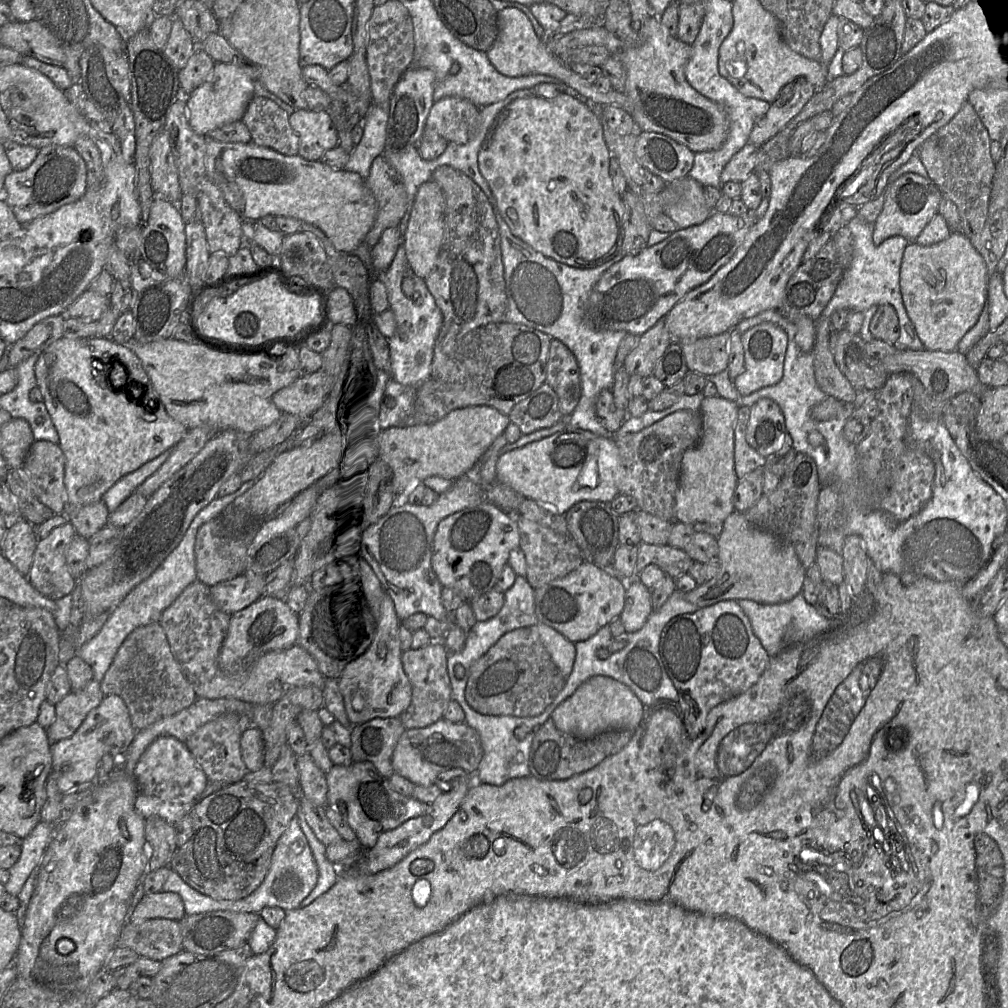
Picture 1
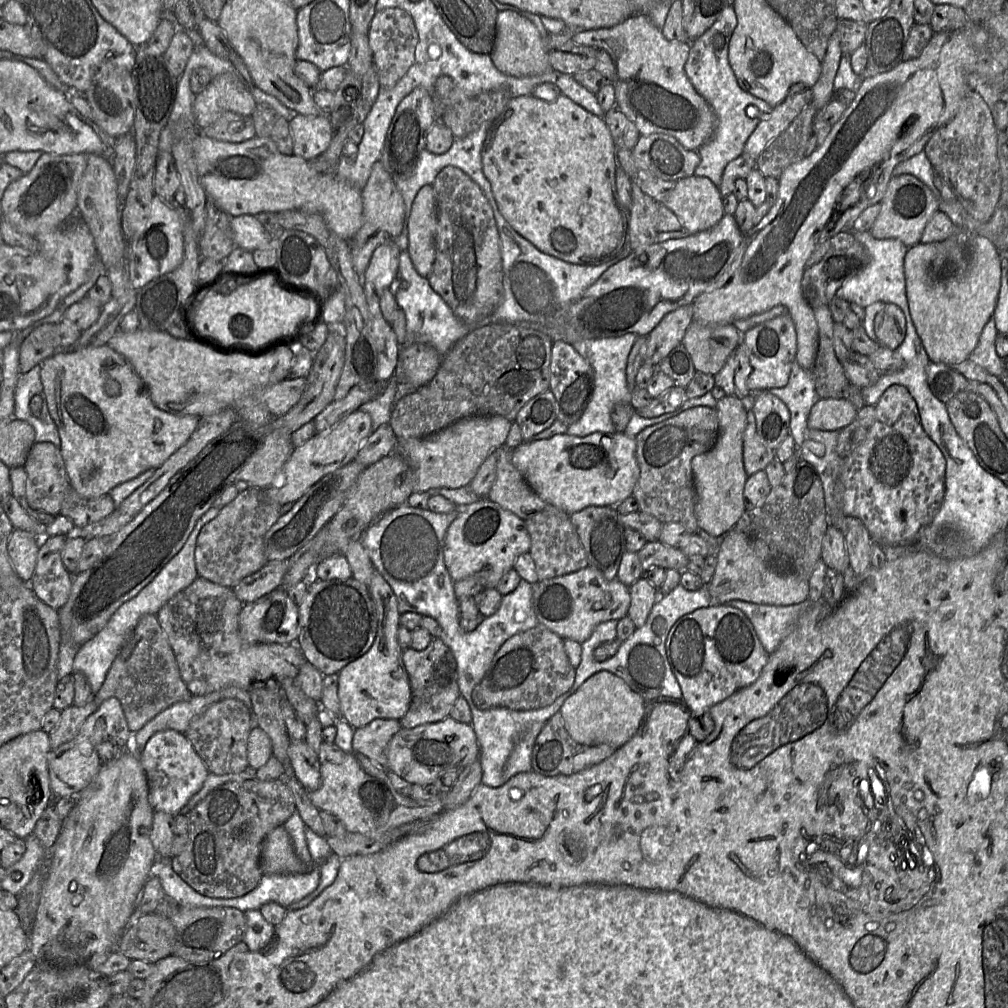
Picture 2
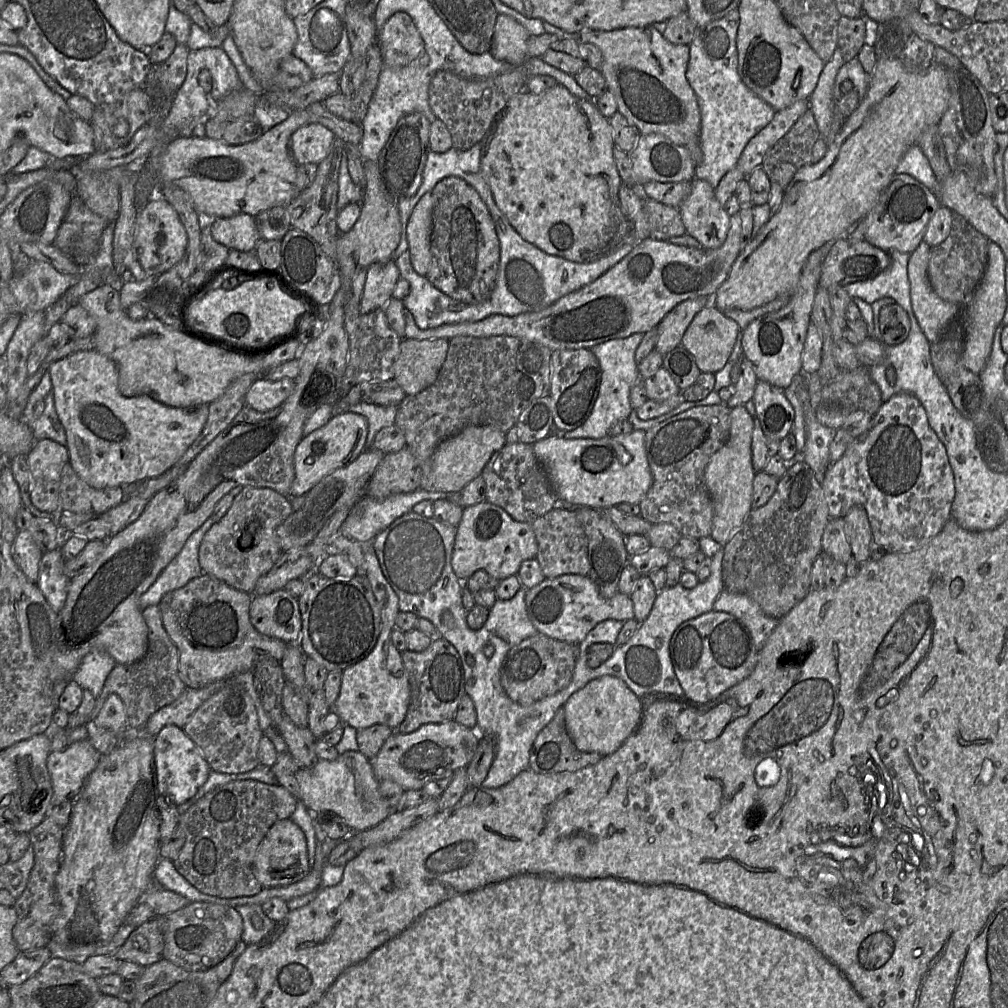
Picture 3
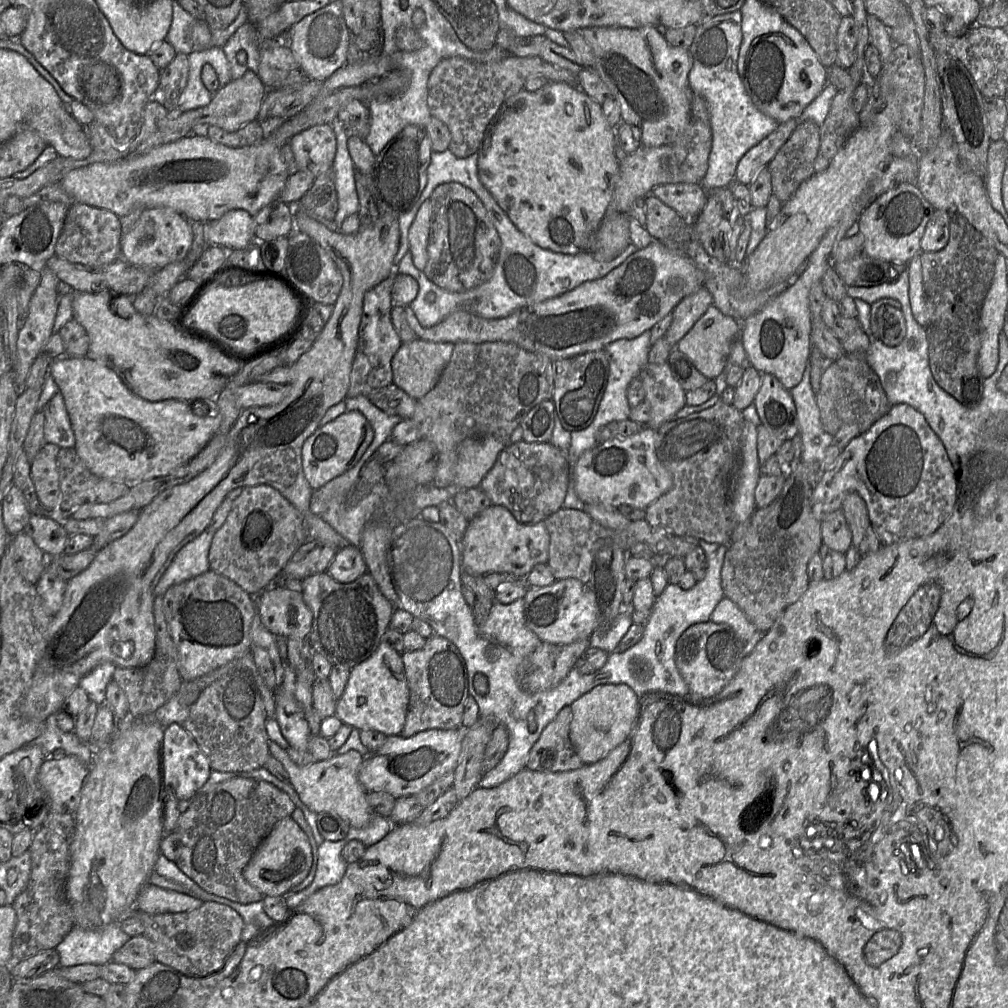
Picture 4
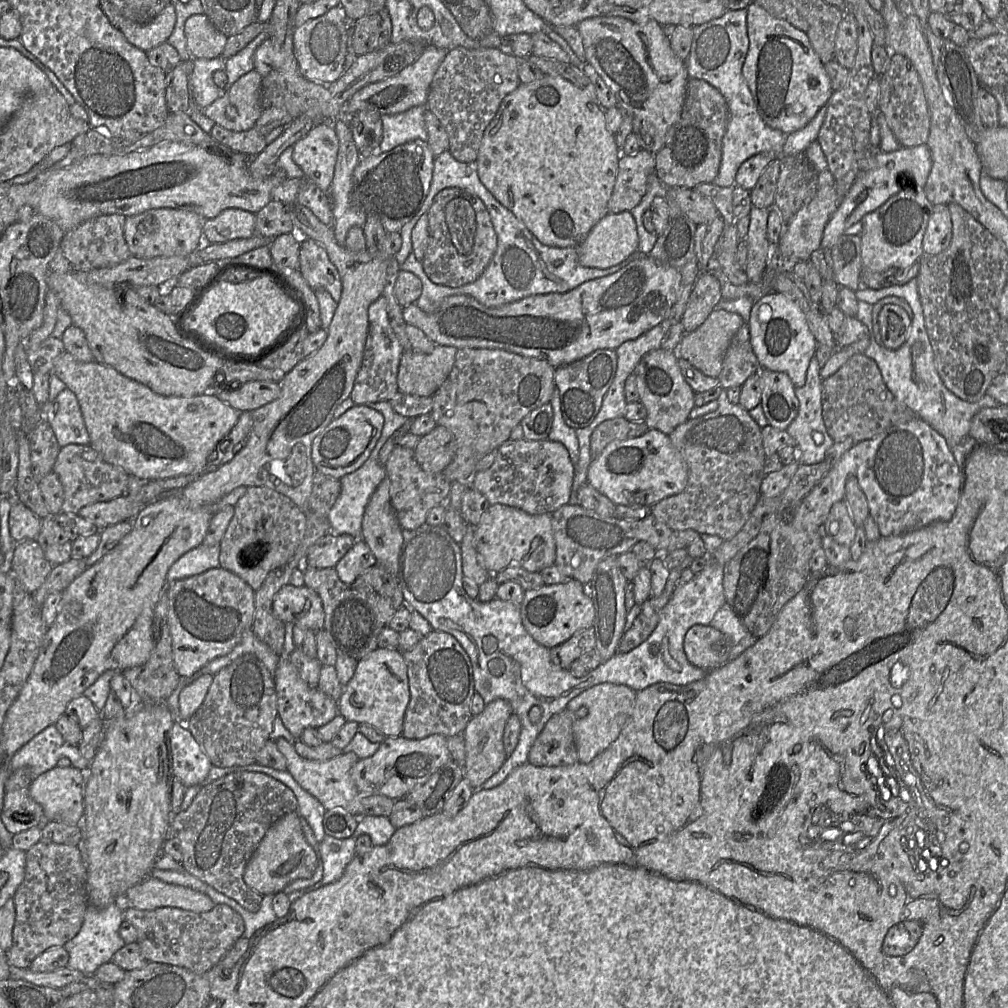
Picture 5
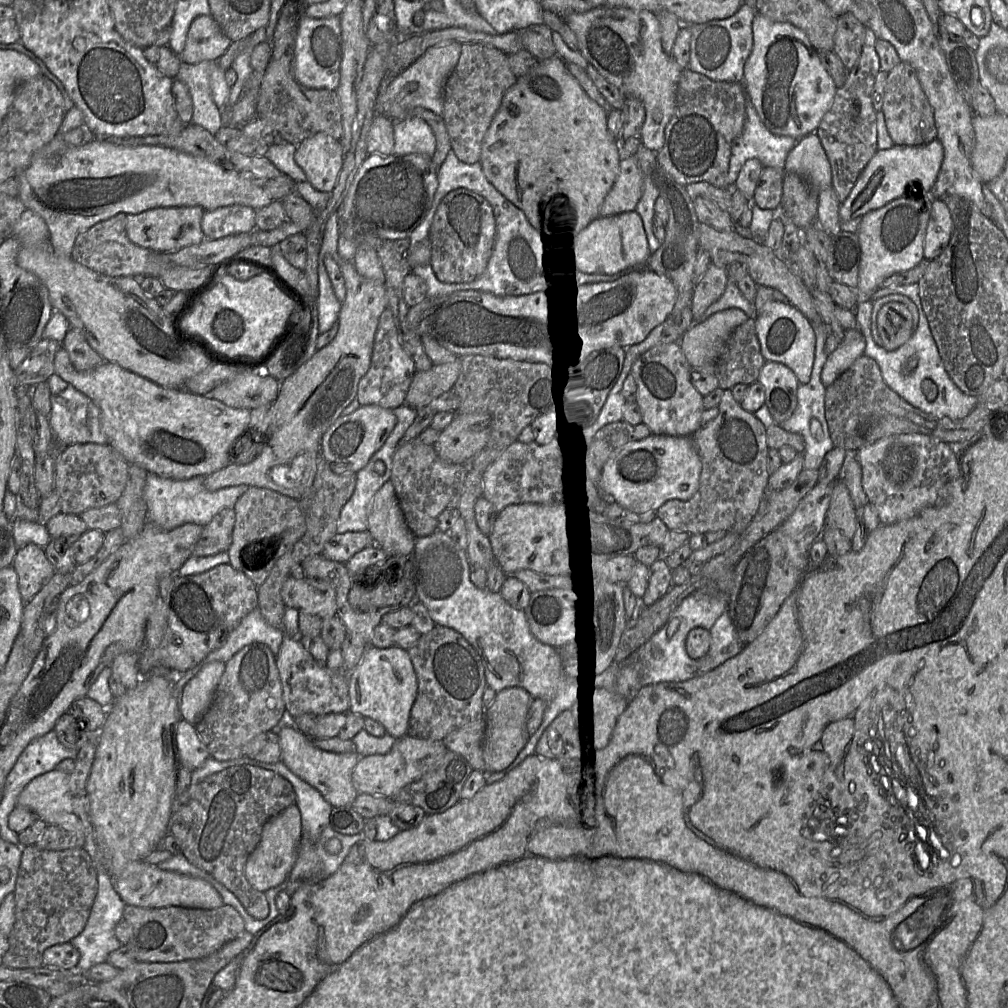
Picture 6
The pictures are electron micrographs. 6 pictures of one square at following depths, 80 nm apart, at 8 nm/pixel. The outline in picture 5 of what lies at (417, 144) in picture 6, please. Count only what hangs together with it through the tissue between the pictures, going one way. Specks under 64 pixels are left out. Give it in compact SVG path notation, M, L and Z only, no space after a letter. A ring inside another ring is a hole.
M416 106L395 115L381 115L382 141L377 152L387 152L414 140L427 141L424 113L426 106Z

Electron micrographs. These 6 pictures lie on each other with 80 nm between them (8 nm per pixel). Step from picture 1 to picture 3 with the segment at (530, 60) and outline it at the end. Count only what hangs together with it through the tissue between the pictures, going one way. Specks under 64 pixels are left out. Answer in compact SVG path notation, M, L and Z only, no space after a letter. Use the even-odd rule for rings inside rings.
M498 14L489 52L496 60L520 66L529 58L527 41L530 34L515 19Z

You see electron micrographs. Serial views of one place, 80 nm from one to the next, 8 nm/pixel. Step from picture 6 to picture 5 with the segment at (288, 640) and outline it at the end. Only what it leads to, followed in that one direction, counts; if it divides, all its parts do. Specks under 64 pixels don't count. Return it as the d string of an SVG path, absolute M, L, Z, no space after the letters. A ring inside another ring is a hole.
M282 654L274 672L277 693L278 717L294 739L299 739L306 728L319 728L338 715L338 702L326 695L317 687L310 687L299 675L298 670L289 659Z

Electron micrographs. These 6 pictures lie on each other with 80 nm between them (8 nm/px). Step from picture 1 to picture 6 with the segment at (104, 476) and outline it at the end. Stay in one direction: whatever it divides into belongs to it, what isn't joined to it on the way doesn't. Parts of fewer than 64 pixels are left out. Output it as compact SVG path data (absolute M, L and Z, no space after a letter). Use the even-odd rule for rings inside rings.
M62 346L55 354L54 374L85 394L100 410L100 425L107 444L121 454L129 464L144 468L159 477L188 480L205 477L231 463L231 447L244 433L250 422L251 410L233 408L206 395L198 395L185 388L165 388L117 364L104 362L88 370L77 370Z

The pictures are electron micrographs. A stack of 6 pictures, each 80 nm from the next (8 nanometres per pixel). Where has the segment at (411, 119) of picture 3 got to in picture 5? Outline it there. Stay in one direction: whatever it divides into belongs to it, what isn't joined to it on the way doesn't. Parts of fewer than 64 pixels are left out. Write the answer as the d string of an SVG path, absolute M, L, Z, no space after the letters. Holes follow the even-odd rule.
M423 140L410 141L396 146L387 152L366 154L361 157L353 172L352 190L350 194L352 207L360 209L366 216L378 217L387 233L400 233L402 227L421 209L429 193L434 158L427 141Z

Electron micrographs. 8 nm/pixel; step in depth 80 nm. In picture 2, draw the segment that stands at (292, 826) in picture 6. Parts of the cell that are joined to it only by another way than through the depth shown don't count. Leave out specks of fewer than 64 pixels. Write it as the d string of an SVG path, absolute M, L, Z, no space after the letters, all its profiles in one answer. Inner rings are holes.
M283 825L265 837L261 847L260 867L263 874L304 874L309 866L295 853L291 837Z

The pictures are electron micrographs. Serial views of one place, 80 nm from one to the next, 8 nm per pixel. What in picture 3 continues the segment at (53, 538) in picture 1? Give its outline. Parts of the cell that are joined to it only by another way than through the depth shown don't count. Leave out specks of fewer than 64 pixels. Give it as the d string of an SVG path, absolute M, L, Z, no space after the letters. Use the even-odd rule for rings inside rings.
M61 548L43 553L36 586L57 613L64 606L71 579L64 573L65 560Z

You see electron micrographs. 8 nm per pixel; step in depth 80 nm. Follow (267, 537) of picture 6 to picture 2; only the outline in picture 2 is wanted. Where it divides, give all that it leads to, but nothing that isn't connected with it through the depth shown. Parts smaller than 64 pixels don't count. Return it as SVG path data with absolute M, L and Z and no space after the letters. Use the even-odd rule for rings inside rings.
M249 486L243 490L201 529L195 548L198 577L233 588L243 578L260 570L268 562L264 537L282 514L282 505L271 501L265 488Z

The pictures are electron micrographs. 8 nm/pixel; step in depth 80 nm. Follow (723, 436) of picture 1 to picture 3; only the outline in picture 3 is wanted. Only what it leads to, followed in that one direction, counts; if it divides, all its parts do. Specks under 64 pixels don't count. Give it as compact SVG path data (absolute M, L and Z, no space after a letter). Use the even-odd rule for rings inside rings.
M745 406L731 409L729 439L711 457L705 470L705 483L714 508L711 538L722 547L739 531L752 510L753 480L756 475L751 450L753 429L753 419Z

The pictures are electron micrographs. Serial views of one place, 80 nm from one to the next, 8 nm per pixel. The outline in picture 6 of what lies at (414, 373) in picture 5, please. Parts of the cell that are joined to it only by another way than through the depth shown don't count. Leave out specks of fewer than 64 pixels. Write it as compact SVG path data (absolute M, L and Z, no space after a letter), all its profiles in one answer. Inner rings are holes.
M460 359L433 365L430 370L416 371L405 396L405 405L424 408L436 397L450 390L461 369Z

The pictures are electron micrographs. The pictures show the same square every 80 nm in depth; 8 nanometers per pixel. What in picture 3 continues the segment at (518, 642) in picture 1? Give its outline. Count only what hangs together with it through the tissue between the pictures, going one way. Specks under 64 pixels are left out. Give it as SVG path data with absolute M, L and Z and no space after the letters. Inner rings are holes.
M541 633L514 646L500 669L501 685L508 697L520 705L531 705L566 688L572 680L578 659L577 646Z

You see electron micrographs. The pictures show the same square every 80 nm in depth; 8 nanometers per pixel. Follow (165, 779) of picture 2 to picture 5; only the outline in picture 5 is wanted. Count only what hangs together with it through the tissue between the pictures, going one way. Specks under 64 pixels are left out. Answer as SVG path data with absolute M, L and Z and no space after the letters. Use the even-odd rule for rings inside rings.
M175 722L170 735L171 771L186 787L202 783L212 763L185 723Z

